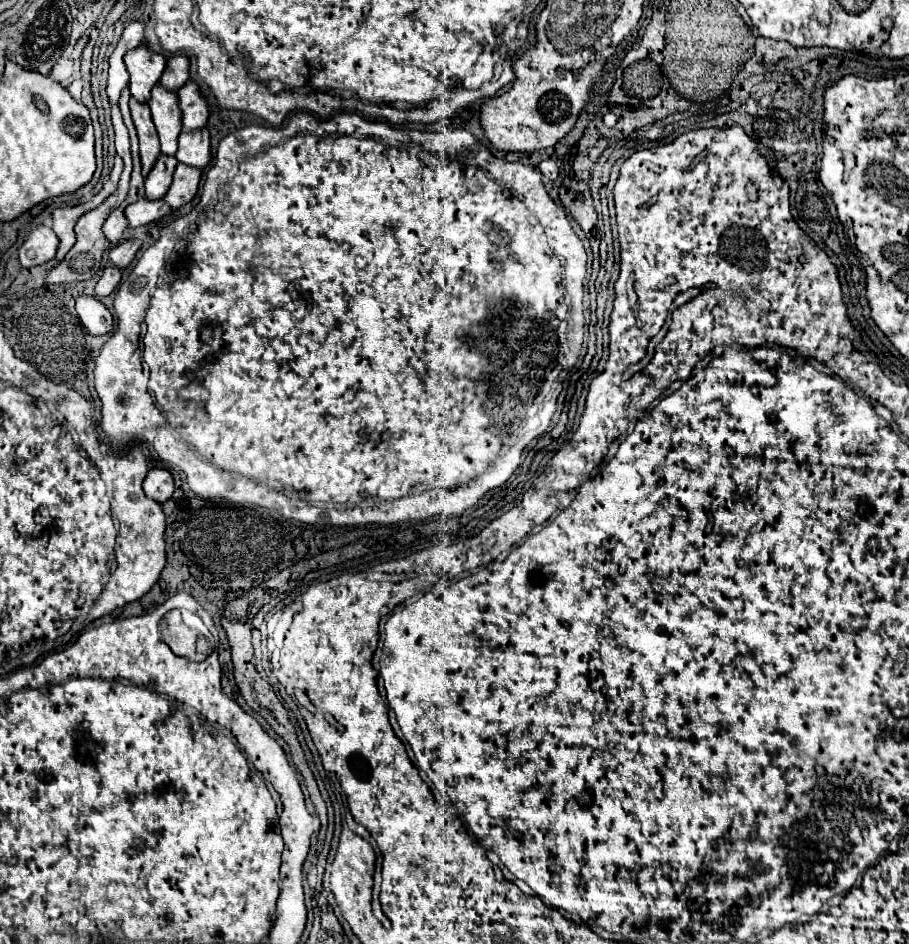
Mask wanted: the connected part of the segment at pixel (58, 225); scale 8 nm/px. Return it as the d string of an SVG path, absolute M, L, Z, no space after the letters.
M113 168L111 180L105 182L103 190L101 190L93 200L89 200L89 202L85 202L85 204L79 204L79 206L57 208L57 210L53 212L53 230L55 230L55 234L57 234L59 240L61 240L59 250L57 250L57 260L63 260L65 254L73 248L73 244L75 244L75 230L73 230L73 228L75 228L77 220L79 220L85 212L97 208L107 196L111 196L111 194L115 192L117 182L119 182L119 176L121 176L121 168Z

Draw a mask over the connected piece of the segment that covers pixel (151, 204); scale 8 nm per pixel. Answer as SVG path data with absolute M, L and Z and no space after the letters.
M141 198L141 200L137 200L137 202L133 202L125 208L129 228L137 228L137 226L143 226L143 224L155 222L155 220L167 216L169 212L171 212L171 208L165 202L165 198L159 198L159 200Z

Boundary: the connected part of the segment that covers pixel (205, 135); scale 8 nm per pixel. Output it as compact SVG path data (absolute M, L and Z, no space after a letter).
M199 128L191 132L181 132L179 134L179 148L175 158L183 164L205 168L211 160L211 146L209 146L209 130Z

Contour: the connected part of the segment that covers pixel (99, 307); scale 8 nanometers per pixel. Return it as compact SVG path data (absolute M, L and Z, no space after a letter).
M83 294L77 298L75 310L91 334L109 334L113 330L113 316L99 298Z

